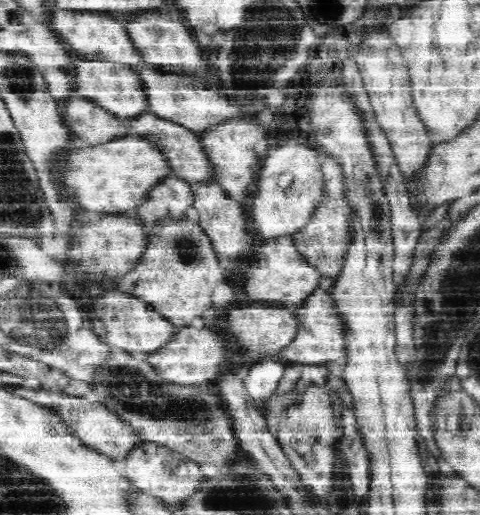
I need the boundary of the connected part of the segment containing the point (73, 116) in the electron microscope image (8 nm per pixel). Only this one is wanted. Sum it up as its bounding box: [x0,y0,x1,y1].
[64,97,133,150]

